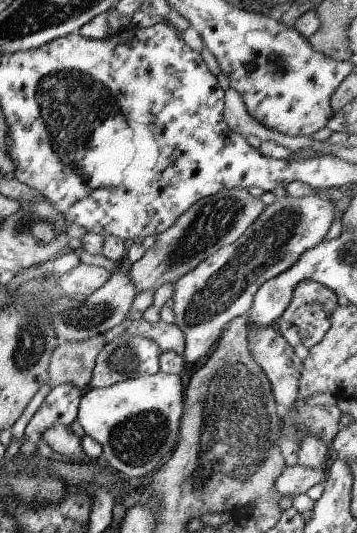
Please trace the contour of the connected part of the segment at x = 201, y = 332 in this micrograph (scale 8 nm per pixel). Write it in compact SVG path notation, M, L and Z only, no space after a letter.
M286 195L273 204L265 206L262 213L247 227L247 230L231 244L222 246L213 254L206 256L193 270L180 276L172 290L172 308L175 326L180 328L184 338L182 357L187 364L197 364L207 356L221 336L222 330L230 320L247 314L251 308L255 291L270 278L287 270L306 250L323 241L334 217L332 203L321 196L307 195L292 197Z

